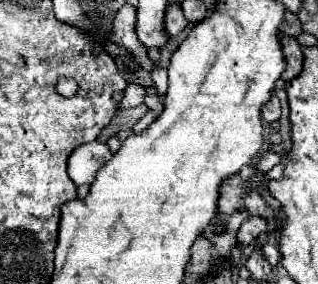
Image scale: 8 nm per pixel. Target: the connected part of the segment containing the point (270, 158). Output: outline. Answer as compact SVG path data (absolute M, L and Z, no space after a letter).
M269 149L266 153L262 153L260 161L256 163L256 169L258 169L258 173L266 173L266 171L270 171L274 165L278 165L278 163L280 163L280 155Z

